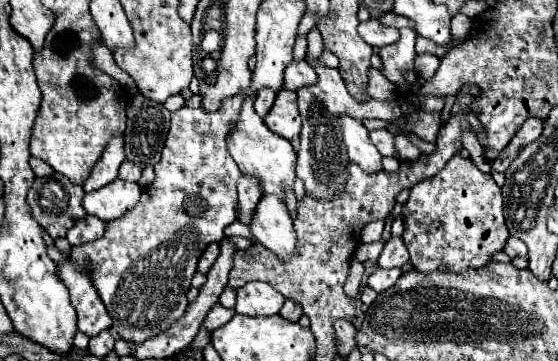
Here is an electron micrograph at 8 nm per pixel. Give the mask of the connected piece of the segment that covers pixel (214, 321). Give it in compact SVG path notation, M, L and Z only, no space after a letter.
M216 303L216 305L208 311L202 327L204 327L206 331L214 331L214 329L222 327L224 323L228 323L232 317L234 317L234 309L226 309L226 307L222 307L220 303Z

